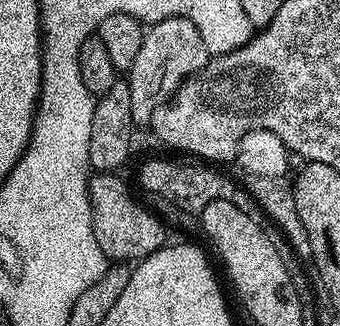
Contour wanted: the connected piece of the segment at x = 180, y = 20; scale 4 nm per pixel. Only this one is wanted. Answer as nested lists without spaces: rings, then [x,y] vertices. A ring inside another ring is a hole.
[[[171,17],[155,22],[145,32],[142,39],[142,51],[138,51],[138,59],[134,59],[134,67],[130,70],[131,88],[137,94],[148,89],[148,69],[156,73],[161,69],[164,74],[160,77],[160,85],[167,91],[180,88],[180,82],[192,77],[195,73],[208,66],[210,54],[206,43],[202,43],[202,35],[198,35],[198,27],[185,17]]]

